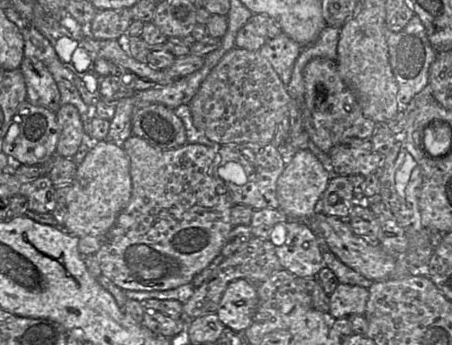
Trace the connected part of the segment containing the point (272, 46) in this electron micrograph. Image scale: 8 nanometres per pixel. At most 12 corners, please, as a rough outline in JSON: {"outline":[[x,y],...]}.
{"outline":[[285,33],[267,40],[259,52],[282,82],[291,80],[303,46]]}

